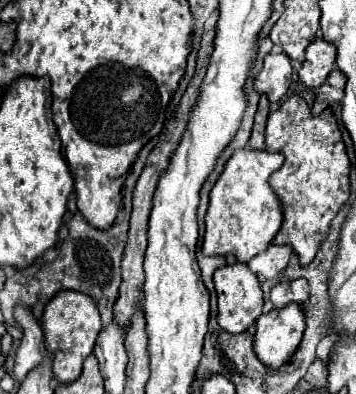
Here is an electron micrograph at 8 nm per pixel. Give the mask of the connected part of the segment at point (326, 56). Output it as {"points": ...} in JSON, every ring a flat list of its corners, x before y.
{"points":[[314,38,306,48,306,60,298,72,300,80,310,88,318,88,334,70,334,60,336,46,332,46,324,38]]}

